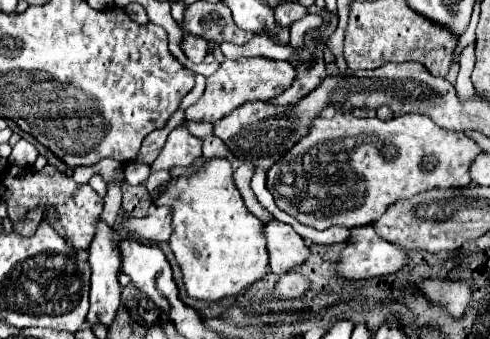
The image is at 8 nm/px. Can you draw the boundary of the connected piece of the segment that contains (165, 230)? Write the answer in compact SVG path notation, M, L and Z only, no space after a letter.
M155 207L147 217L143 219L125 219L125 227L135 233L137 237L147 237L141 239L143 243L159 243L159 241L169 241L173 227L171 227L171 209L169 207Z

